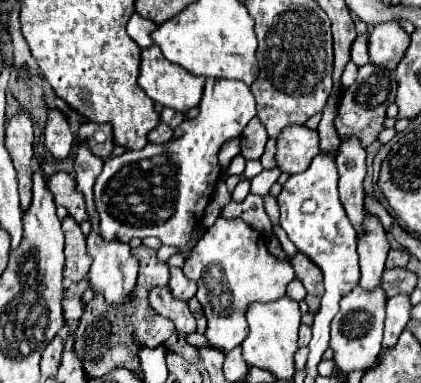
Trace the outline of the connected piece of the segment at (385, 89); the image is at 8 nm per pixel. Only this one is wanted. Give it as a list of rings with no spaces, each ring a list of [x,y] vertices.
[[[366,63],[360,67],[356,81],[350,85],[346,95],[342,97],[340,111],[336,117],[336,131],[340,139],[348,139],[350,135],[358,135],[362,145],[368,147],[378,139],[378,133],[382,131],[382,123],[386,119],[386,109],[396,99],[396,77],[394,71],[388,71],[384,67],[376,67],[374,63]]]

